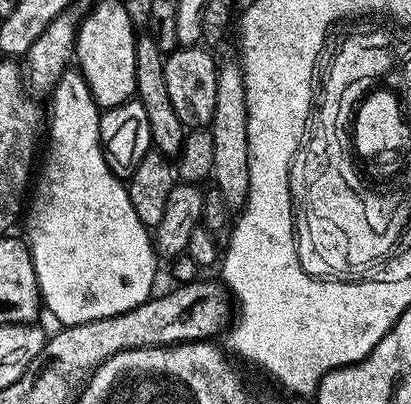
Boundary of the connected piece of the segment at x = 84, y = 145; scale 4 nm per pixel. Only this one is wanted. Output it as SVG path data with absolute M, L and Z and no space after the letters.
M70 70L60 80L54 95L49 100L51 112L49 108L49 143L45 148L45 156L47 152L47 161L42 161L41 172L43 168L43 177L38 177L37 187L33 192L33 199L29 204L29 215L27 220L27 236L26 243L31 250L31 257L35 263L37 270L37 282L39 283L39 293L43 296L43 302L46 311L52 312L63 328L72 328L73 326L81 326L89 322L97 322L98 320L108 320L109 318L117 318L129 314L133 310L137 310L142 304L152 299L155 288L155 275L159 272L160 257L155 251L152 233L143 225L141 218L137 218L137 210L133 210L133 202L128 185L122 180L118 180L113 174L113 170L109 166L109 162L103 153L103 143L101 142L101 109L99 103L93 98L93 94L87 85L87 79L83 77L82 71Z

